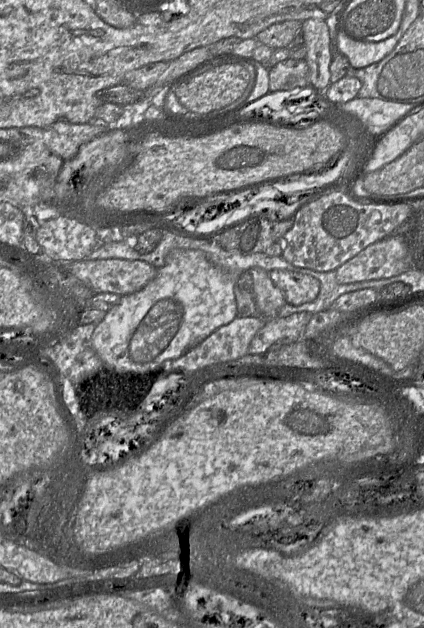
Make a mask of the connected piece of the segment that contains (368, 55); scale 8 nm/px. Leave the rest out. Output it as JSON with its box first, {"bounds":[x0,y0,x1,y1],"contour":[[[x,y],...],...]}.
{"bounds":[336,30,404,69],"contour":[[[340,30],[336,42],[338,51],[348,58],[351,66],[355,69],[362,69],[379,62],[388,55],[403,34],[404,32],[399,32],[380,42],[363,42],[350,38]]]}

